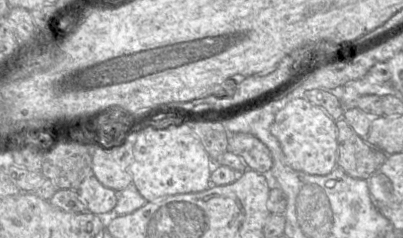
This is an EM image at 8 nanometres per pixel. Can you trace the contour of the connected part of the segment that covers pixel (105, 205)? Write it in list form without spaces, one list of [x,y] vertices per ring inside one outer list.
[[[94,175],[87,177],[77,192],[86,210],[95,215],[112,211],[118,202],[118,193],[103,186]]]

